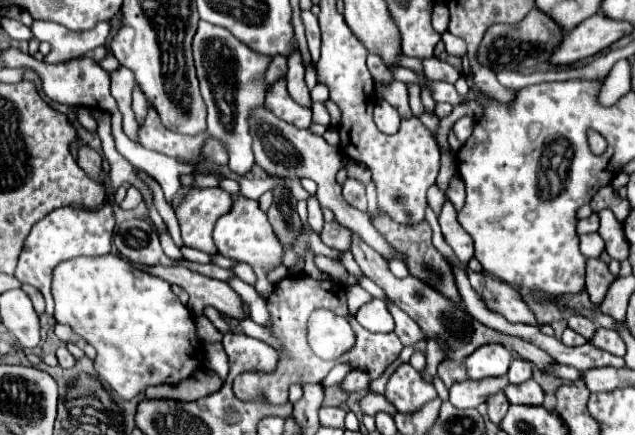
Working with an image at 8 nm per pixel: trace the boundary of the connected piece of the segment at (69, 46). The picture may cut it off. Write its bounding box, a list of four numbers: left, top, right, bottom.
[32,20,114,64]

